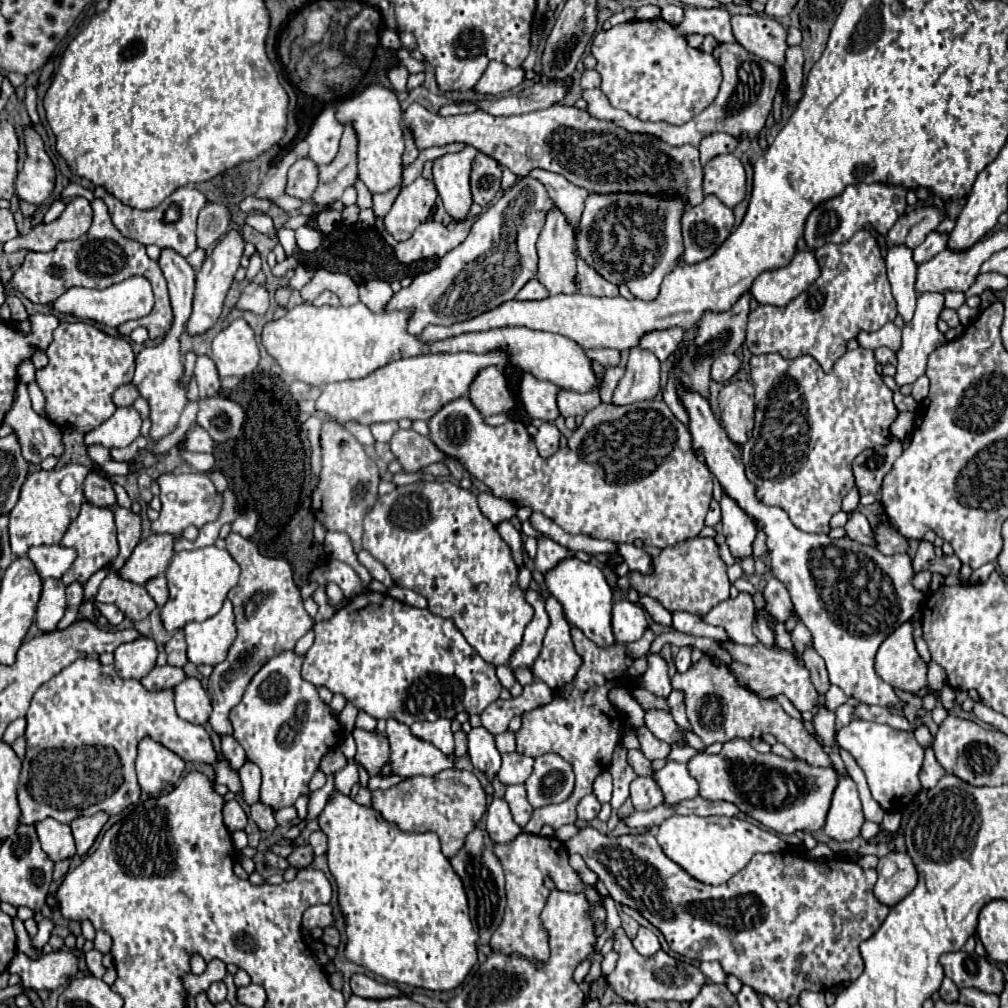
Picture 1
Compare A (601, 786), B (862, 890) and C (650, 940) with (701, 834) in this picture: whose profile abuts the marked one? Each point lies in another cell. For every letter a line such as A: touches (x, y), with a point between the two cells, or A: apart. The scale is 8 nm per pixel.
A: apart
B: touches (701, 880)
C: apart

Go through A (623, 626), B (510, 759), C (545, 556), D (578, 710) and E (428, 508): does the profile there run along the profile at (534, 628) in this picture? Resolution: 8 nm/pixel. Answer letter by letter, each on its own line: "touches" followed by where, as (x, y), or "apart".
A: apart
B: apart
C: apart
D: apart
E: touches (525, 627)

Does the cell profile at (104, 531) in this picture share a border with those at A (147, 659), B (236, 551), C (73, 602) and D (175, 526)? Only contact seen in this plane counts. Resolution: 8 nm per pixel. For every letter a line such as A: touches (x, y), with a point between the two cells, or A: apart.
A: apart
B: apart
C: touches (75, 582)
D: apart

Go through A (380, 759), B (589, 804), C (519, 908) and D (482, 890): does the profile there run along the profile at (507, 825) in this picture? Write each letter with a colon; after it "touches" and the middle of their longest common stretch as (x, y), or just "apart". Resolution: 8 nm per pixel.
A: apart
B: apart
C: touches (510, 840)
D: touches (490, 836)

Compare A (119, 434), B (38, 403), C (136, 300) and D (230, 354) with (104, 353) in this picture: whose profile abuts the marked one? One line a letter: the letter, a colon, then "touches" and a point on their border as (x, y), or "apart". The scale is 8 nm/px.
A: touches (101, 422)
B: touches (44, 399)
C: touches (84, 319)
D: apart

